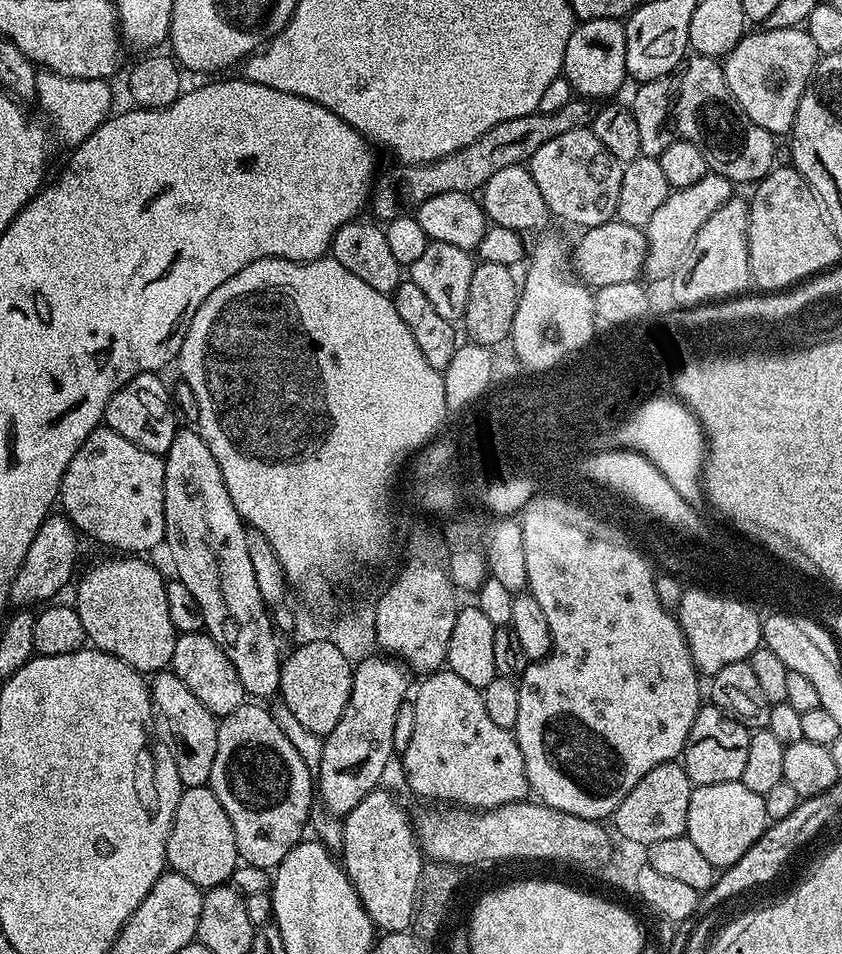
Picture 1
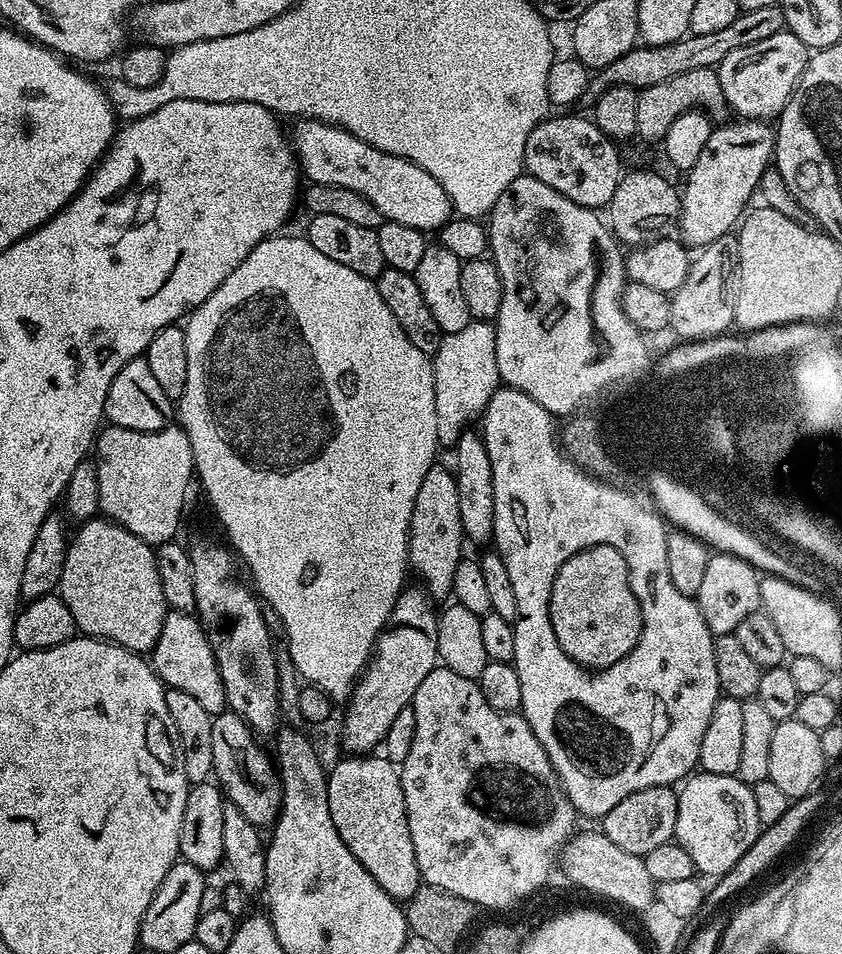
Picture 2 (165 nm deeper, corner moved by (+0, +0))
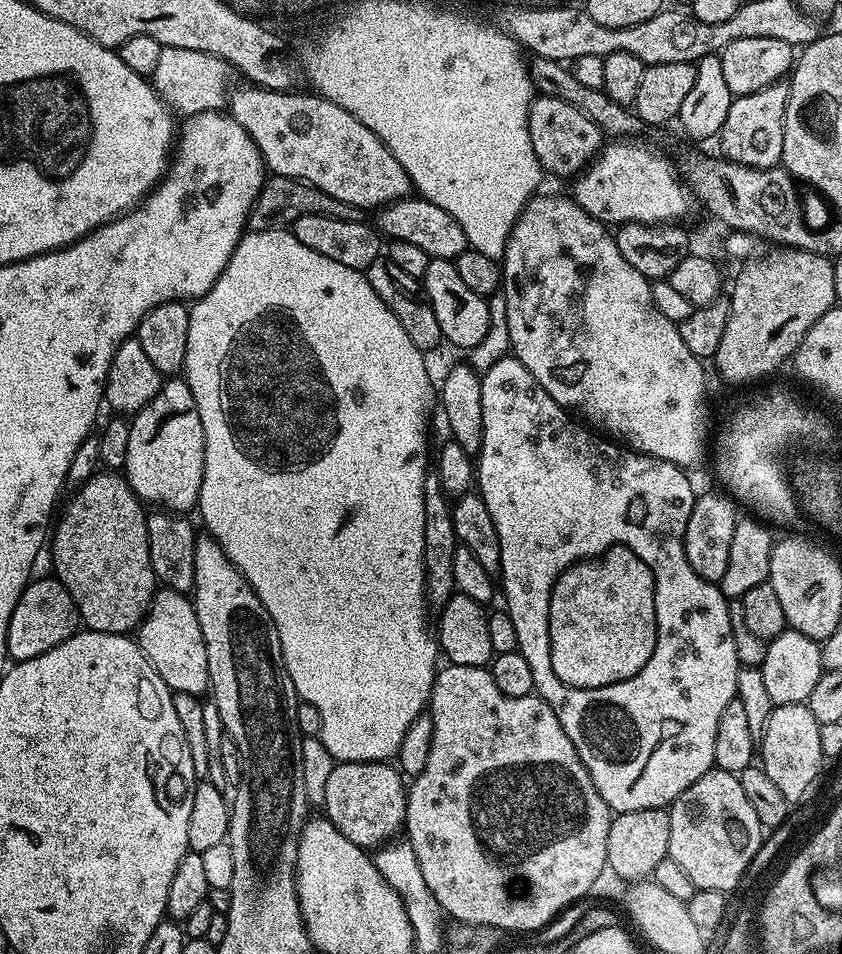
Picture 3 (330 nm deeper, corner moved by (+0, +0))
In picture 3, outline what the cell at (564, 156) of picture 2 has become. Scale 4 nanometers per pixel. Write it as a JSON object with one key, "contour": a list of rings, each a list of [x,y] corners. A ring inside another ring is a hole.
{"contour":[[[537,95],[533,99],[528,111],[528,129],[541,169],[545,173],[553,172],[556,176],[572,178],[583,172],[596,159],[602,147],[600,127],[590,122],[582,110],[576,110],[570,106],[570,102],[562,102],[558,98]]]}

